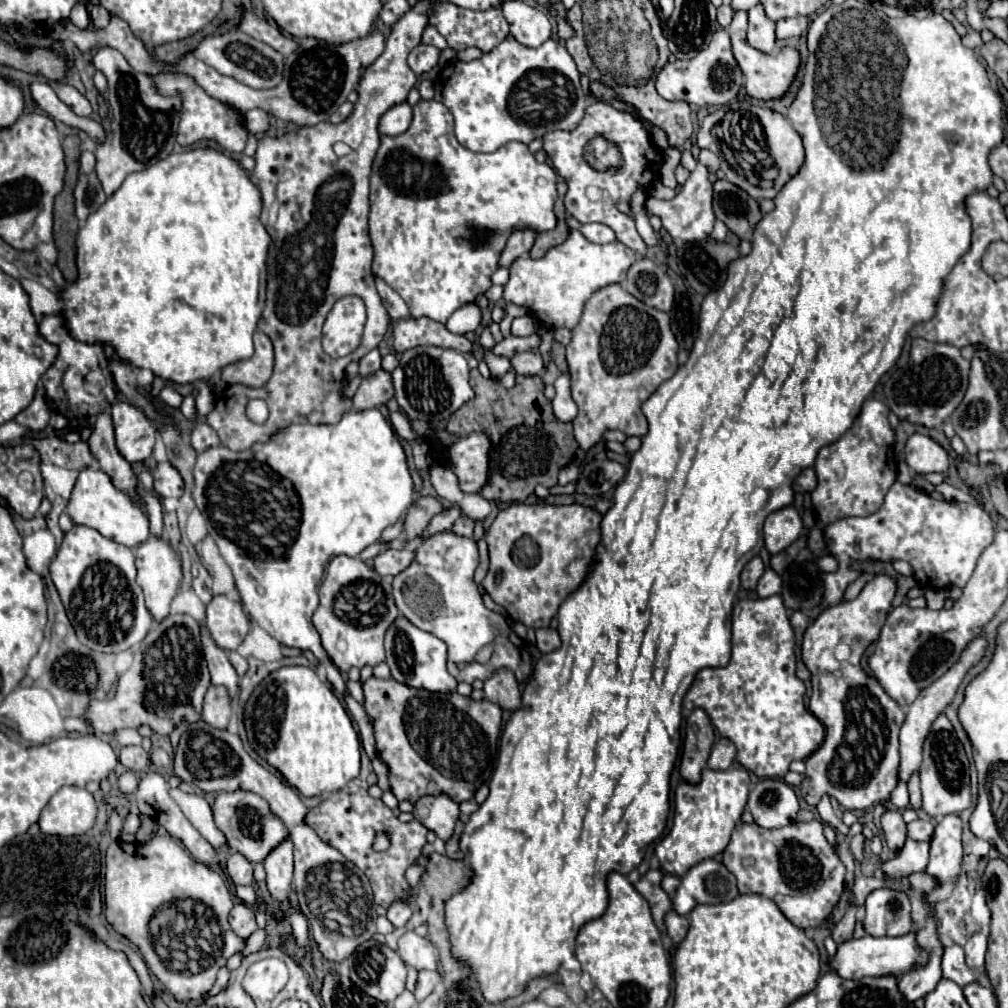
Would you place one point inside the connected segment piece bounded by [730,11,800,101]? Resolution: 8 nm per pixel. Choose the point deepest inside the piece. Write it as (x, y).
(767, 77)

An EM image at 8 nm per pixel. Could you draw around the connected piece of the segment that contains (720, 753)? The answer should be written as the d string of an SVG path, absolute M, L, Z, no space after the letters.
M720 739L710 753L708 767L710 769L728 769L734 761L734 755L736 755L734 743L730 739Z

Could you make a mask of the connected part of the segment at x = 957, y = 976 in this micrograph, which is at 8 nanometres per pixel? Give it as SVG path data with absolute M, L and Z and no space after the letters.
M956 943L948 945L944 949L942 955L942 973L946 979L958 983L960 987L968 985L970 981L978 981L976 971L974 969L966 969L966 961L964 961L964 949Z

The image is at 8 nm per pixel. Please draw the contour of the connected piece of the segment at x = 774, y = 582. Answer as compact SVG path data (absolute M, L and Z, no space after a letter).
M768 567L768 569L764 571L764 575L758 579L756 593L758 593L760 597L770 597L770 595L778 595L778 593L780 593L780 587L782 587L780 577Z

